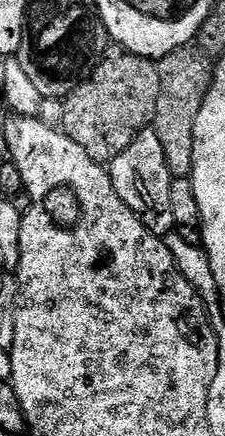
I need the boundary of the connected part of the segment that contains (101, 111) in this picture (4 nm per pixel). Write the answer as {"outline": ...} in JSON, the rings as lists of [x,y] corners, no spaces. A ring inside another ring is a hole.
{"outline":[[[116,45],[110,46],[95,73],[91,73],[91,77],[83,80],[63,101],[65,112],[61,127],[65,134],[71,137],[71,141],[75,141],[75,145],[83,148],[83,153],[87,153],[87,157],[91,157],[99,164],[108,165],[115,157],[119,157],[119,153],[123,153],[123,149],[127,149],[127,145],[131,145],[131,141],[135,141],[135,137],[141,131],[152,124],[160,84],[157,63],[154,60],[144,59]]]}

